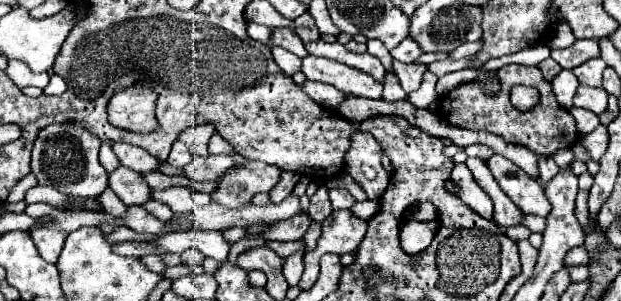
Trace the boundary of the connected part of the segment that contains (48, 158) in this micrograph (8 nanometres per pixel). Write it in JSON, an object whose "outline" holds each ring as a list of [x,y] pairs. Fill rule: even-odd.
{"outline":[[[63,122],[51,124],[43,128],[33,146],[31,172],[37,176],[37,182],[43,186],[51,186],[67,196],[81,198],[97,198],[107,188],[109,174],[99,164],[99,146],[101,140],[95,138],[89,130],[85,130],[79,122]]]}

